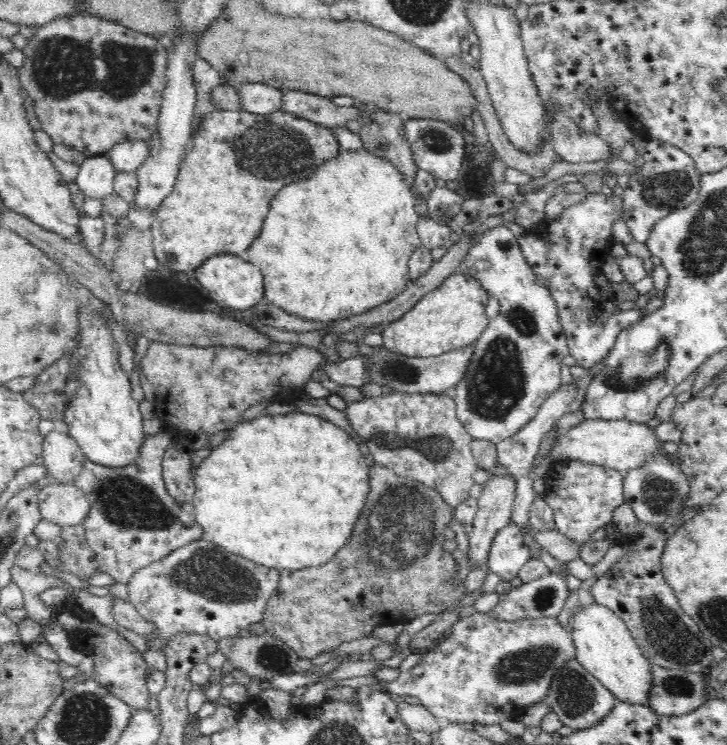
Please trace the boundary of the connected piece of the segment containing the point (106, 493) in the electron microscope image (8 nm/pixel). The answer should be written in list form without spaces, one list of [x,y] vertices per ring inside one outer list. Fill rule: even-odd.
[[[162,429],[158,434],[144,438],[133,461],[117,467],[98,464],[86,457],[80,472],[70,480],[79,491],[82,491],[83,497],[90,505],[90,510],[82,521],[87,545],[95,553],[99,570],[106,572],[115,582],[127,584],[139,568],[160,560],[175,548],[186,546],[203,536],[203,528],[197,521],[193,503],[177,501],[168,492],[162,476],[164,456],[172,442],[170,432]]]

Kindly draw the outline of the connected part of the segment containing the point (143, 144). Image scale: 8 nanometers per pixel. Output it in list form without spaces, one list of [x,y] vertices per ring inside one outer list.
[[[149,140],[118,142],[109,152],[117,172],[134,172],[144,164],[150,152]]]

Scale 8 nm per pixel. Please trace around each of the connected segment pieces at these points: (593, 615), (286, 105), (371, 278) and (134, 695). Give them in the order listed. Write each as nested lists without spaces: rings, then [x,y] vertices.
[[[592,602],[578,608],[568,622],[572,626],[571,640],[575,647],[575,660],[621,702],[648,706],[650,694],[650,666],[631,631],[610,607]]]
[[[282,89],[281,110],[298,115],[328,128],[342,126],[348,119],[357,119],[357,107],[336,106],[331,97],[307,93],[301,90]]]
[[[366,148],[356,150],[356,152],[340,149],[338,156],[324,160],[323,164],[320,164],[310,177],[299,182],[286,184],[286,188],[280,188],[278,194],[270,202],[270,210],[266,214],[260,236],[254,240],[244,255],[262,272],[266,298],[270,303],[274,303],[287,313],[304,317],[306,320],[320,320],[327,323],[347,319],[354,314],[369,311],[379,304],[396,298],[398,293],[401,293],[408,286],[408,261],[410,255],[421,245],[421,238],[417,233],[416,226],[420,215],[417,212],[413,191],[410,188],[410,183],[406,181],[404,174],[394,165],[394,162],[385,157],[377,156],[376,153],[369,152]]]
[[[64,603],[66,612],[76,616],[78,620],[84,622],[82,628],[72,628],[68,630],[70,642],[74,649],[79,650],[82,654],[92,657],[94,661],[94,672],[92,679],[97,681],[100,686],[106,688],[110,695],[122,700],[132,710],[148,708],[150,704],[150,692],[148,692],[148,674],[152,669],[145,660],[144,653],[138,652],[132,642],[128,642],[125,636],[118,634],[112,626],[103,624],[100,620],[94,619],[89,612],[86,612],[78,603]]]

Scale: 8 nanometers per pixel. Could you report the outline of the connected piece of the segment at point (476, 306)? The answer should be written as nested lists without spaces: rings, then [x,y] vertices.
[[[456,272],[448,276],[438,288],[422,296],[408,312],[402,315],[402,318],[387,324],[382,332],[383,345],[392,352],[413,357],[438,356],[445,352],[452,352],[458,348],[470,346],[475,340],[478,340],[478,337],[489,323],[486,315],[488,297],[489,294],[474,277]]]

